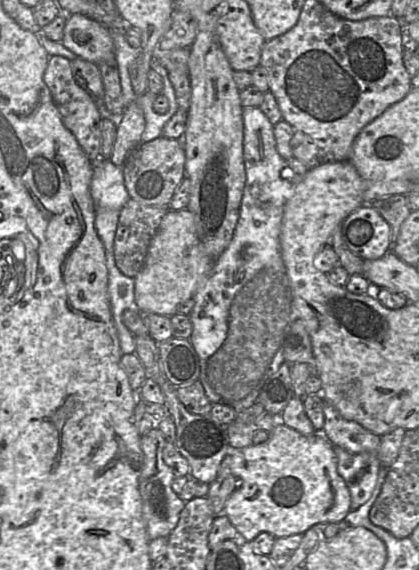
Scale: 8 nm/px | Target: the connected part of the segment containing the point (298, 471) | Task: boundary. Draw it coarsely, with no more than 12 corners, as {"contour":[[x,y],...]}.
{"contour":[[277,419],[230,452],[237,540],[343,521],[334,446]]}

